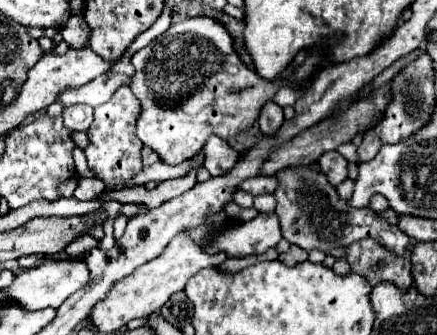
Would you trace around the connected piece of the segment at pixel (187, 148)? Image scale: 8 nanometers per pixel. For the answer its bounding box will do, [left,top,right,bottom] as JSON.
[130,17,310,165]

